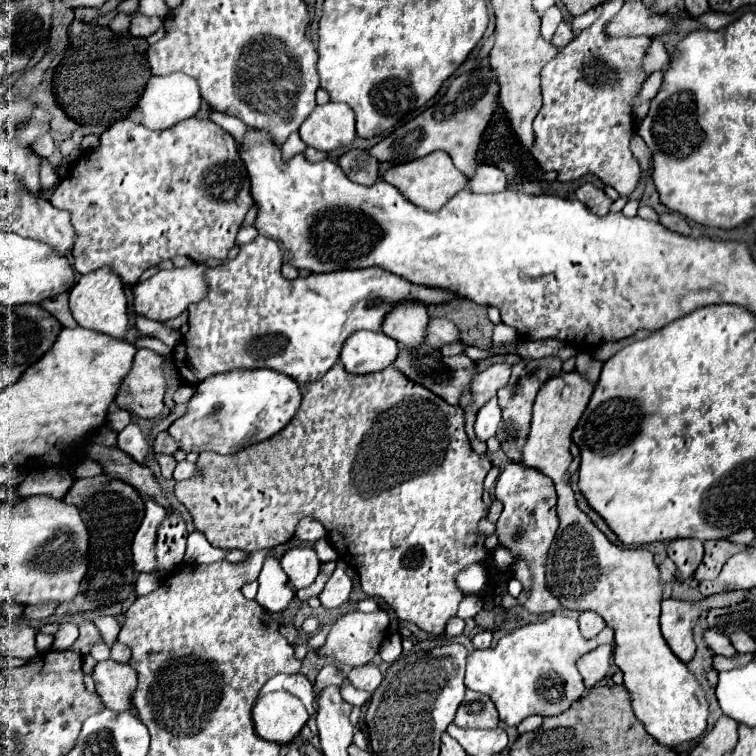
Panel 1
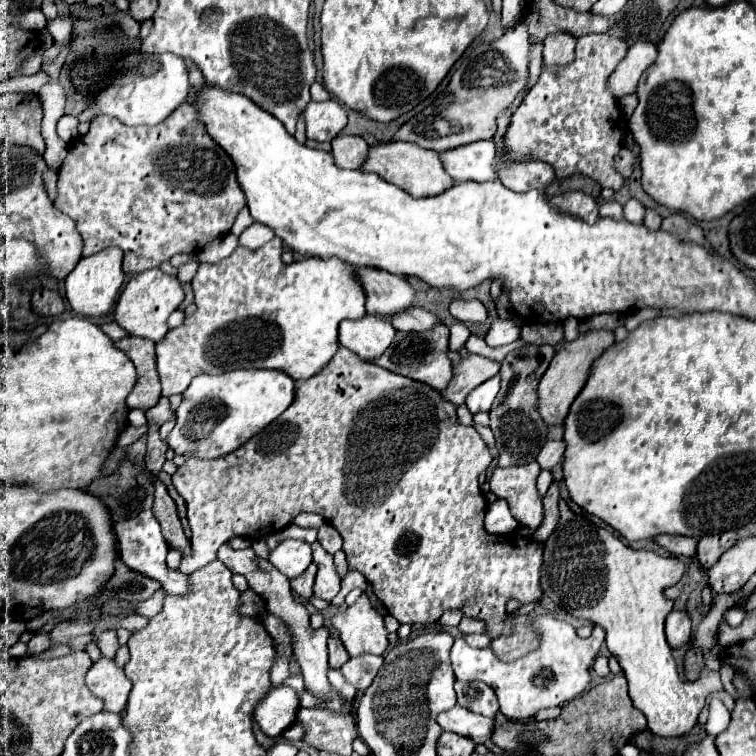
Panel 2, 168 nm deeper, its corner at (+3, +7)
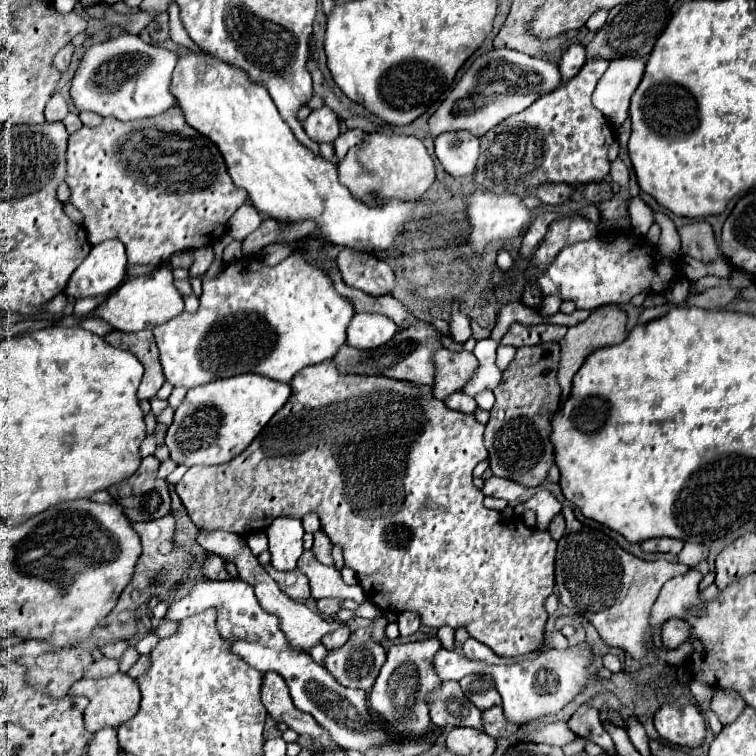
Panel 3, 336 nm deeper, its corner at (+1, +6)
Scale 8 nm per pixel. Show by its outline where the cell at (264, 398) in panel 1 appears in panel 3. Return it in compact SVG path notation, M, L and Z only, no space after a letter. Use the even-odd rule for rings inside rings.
M247 373L189 389L183 403L175 409L173 423L165 435L169 457L177 465L187 467L219 465L231 461L249 447L267 421L287 403L289 395L291 387L287 383Z

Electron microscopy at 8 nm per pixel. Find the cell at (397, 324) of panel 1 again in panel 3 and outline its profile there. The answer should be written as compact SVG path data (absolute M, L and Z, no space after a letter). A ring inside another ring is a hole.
M341 249L337 267L349 287L357 287L369 295L389 295L395 285L393 269L373 253Z

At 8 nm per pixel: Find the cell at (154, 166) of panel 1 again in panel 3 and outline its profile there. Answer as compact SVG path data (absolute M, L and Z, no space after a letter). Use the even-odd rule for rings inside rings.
M171 107L149 119L119 121L107 117L99 127L81 127L69 137L67 169L65 181L71 189L71 203L85 215L83 227L87 229L91 245L103 239L119 239L127 247L129 263L161 265L179 251L215 243L227 231L223 223L227 223L247 199L247 191L235 187L231 181L215 143L189 127L179 107Z

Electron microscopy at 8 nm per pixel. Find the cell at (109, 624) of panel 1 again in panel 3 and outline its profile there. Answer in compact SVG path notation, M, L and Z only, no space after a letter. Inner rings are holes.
M149 633L149 635L145 635L145 637L135 645L135 649L137 649L141 655L149 655L149 653L157 647L157 643L159 643L159 637L153 635L153 633Z

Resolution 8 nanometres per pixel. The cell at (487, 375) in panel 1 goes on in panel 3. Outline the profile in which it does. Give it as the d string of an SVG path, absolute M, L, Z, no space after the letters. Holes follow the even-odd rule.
M439 347L433 357L435 365L435 383L433 383L433 397L445 399L447 395L461 391L461 385L465 385L473 371L477 369L475 355L469 351L449 351L445 347Z

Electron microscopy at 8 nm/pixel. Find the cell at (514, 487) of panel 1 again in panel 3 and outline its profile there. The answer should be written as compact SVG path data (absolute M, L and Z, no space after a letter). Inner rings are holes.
M491 477L485 481L485 485L481 487L481 493L489 493L491 497L499 497L499 499L507 499L507 501L517 501L523 495L529 495L529 489L523 489L521 485L515 485L513 481L507 479L499 479L499 477Z

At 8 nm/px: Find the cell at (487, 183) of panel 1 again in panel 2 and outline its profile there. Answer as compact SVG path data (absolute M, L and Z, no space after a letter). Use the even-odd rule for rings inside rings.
M491 140L473 142L461 148L455 148L453 152L443 152L443 164L447 172L453 176L455 182L491 182L497 178L495 166L493 166L495 148Z

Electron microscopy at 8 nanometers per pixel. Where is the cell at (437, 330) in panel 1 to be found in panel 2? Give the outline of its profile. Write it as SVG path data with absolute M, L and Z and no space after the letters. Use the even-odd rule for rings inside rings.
M409 308L409 312L403 312L401 316L397 316L397 320L391 320L391 324L395 326L395 330L405 330L405 332L425 332L431 330L433 326L437 326L441 320L423 310L423 308Z

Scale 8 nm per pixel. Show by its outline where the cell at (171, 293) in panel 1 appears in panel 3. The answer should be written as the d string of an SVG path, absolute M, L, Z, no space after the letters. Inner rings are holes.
M161 267L161 269L157 269L157 271L149 273L149 275L123 281L119 285L119 289L105 303L101 303L95 311L91 311L89 315L83 315L83 317L71 315L71 323L79 323L85 317L99 317L99 319L107 321L113 329L135 333L135 331L149 329L149 325L155 327L155 325L167 323L173 317L177 317L181 311L183 311L183 297L181 297L181 293L173 285L171 269Z

